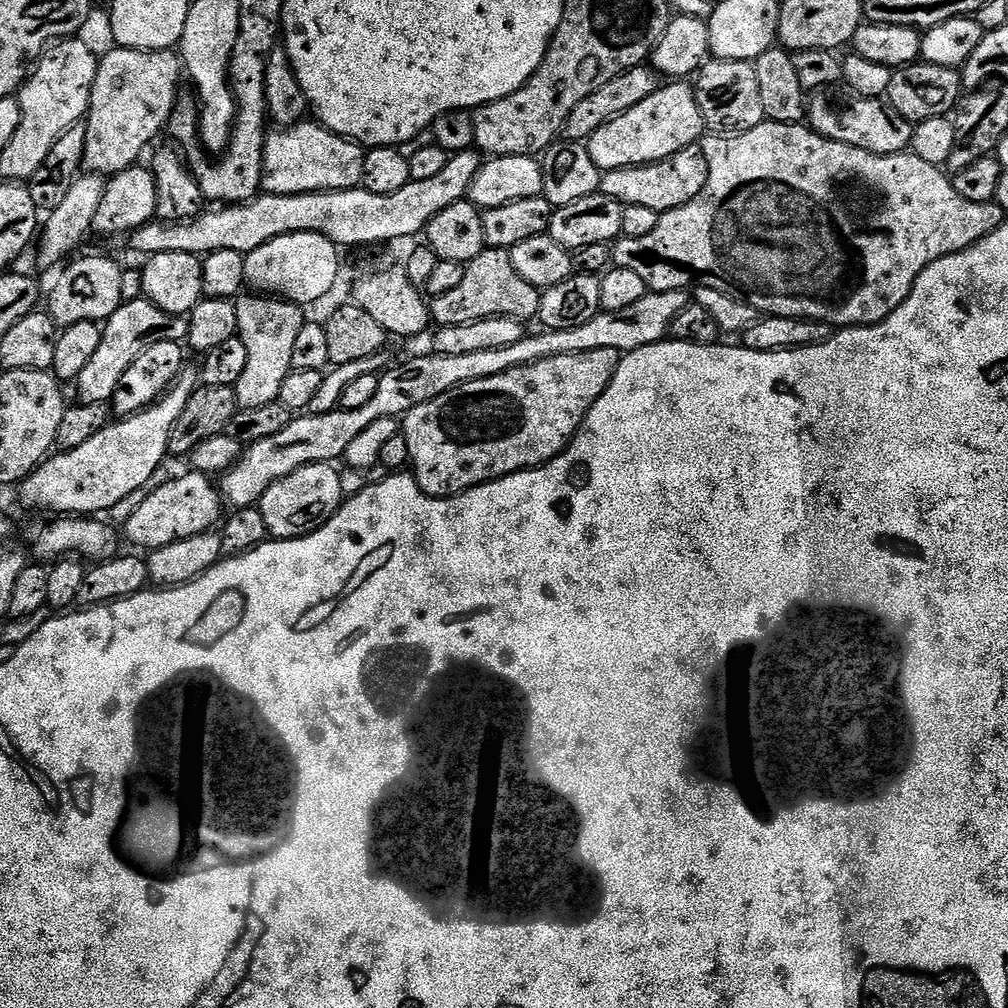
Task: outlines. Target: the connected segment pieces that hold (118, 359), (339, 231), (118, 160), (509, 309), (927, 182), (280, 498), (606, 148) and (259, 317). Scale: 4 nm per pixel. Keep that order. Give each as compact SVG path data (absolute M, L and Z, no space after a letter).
M126 300L110 319L103 321L102 342L98 342L98 350L90 358L90 363L82 369L82 374L74 381L75 399L82 404L102 402L108 404L114 390L118 390L118 382L126 370L150 346L158 342L174 342L180 344L188 339L188 317L171 316L149 300Z
M479 151L453 152L445 159L442 170L438 170L430 178L412 179L406 186L402 186L402 190L394 194L370 194L362 186L347 188L344 192L303 192L293 196L260 194L247 202L217 207L220 208L217 212L201 211L199 216L187 222L176 222L171 226L165 226L160 222L146 224L137 232L131 233L130 240L132 240L134 251L144 252L143 254L148 256L157 256L167 252L189 252L198 257L218 250L234 250L247 254L258 250L258 246L279 236L303 232L322 234L333 244L337 246L345 244L348 248L356 248L359 244L384 244L387 240L404 240L407 236L418 235L419 232L421 235L427 229L428 223L438 214L442 214L442 210L446 210L446 206L454 206L454 202L465 199L474 180L474 174L478 174L481 163L482 156Z
M113 47L113 52L101 55L98 60L94 86L88 103L86 117L86 142L84 143L83 171L101 178L111 178L116 173L133 167L144 152L144 147L159 132L165 131L177 107L176 91L182 80L182 61L175 51L143 52L133 48Z
M485 247L484 252L478 254L478 258L464 265L462 283L450 290L450 294L442 294L431 301L430 316L442 328L469 324L475 320L495 316L528 322L528 319L531 316L533 319L539 311L541 295L541 289L530 286L530 282L518 278L505 249Z
M768 120L754 126L754 130L739 134L708 134L703 137L702 147L708 163L708 177L702 194L698 194L698 198L686 202L681 208L663 213L658 226L654 226L654 230L646 238L620 238L611 245L611 263L642 278L644 285L653 292L679 292L695 286L718 290L722 294L733 296L735 300L743 300L751 308L755 308L757 313L769 316L815 320L829 326L837 324L835 327L840 330L880 324L890 314L894 314L894 310L898 310L902 302L906 302L914 282L922 274L922 270L926 270L926 266L974 246L1006 220L1006 213L995 202L966 202L966 198L958 194L955 183L947 175L940 176L941 169L935 164L922 162L922 158L907 151L904 153L903 150L891 156L883 156L846 146L842 142L834 142L818 135L803 123L779 124Z
M331 463L307 464L294 470L294 474L286 474L286 478L274 482L274 486L262 494L258 507L269 537L296 540L299 536L309 536L339 510L346 497L342 492L341 473L332 468L335 467Z
M668 82L665 86L657 87L650 98L643 102L638 102L634 110L626 110L626 114L616 116L609 124L603 124L594 135L586 142L586 147L590 158L594 160L594 166L600 168L601 173L617 172L620 168L631 168L638 164L656 164L660 160L670 158L678 154L678 150L691 148L701 139L705 131L704 119L698 110L695 91L688 88L684 82Z
M244 294L236 300L236 331L246 346L246 370L236 383L236 403L240 408L257 408L279 401L282 382L293 371L294 342L304 329L305 309L291 300L269 298L264 294Z

